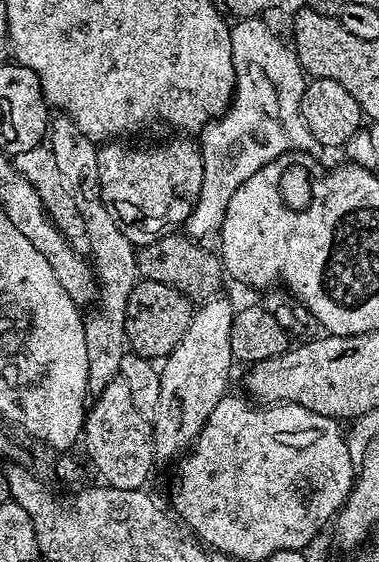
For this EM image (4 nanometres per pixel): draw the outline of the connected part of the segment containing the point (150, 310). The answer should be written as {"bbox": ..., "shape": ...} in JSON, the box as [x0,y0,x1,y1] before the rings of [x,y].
{"bbox":[125,279,195,358],"shape":[[[138,279],[127,298],[125,311],[125,339],[128,347],[139,356],[150,358],[169,356],[171,350],[175,350],[175,346],[183,342],[183,334],[187,334],[187,326],[191,326],[195,308],[194,305],[189,304],[192,304],[190,297],[163,282]]]}

